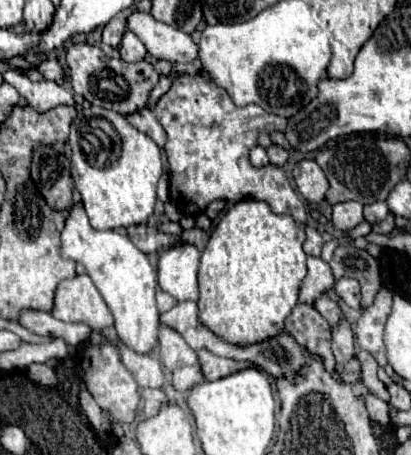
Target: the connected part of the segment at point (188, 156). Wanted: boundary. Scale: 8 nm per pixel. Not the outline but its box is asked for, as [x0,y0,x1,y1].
[153,71,307,223]

